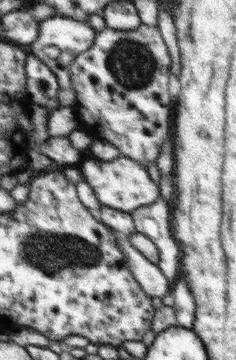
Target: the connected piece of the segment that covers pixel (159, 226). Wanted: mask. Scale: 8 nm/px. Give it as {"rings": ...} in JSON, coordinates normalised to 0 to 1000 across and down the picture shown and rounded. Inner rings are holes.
{"rings":[[[686,547],[636,572],[593,572],[551,597],[576,642],[619,653],[665,681],[678,703],[669,742],[733,789],[767,758],[767,714],[763,686],[725,636],[725,567]]]}

